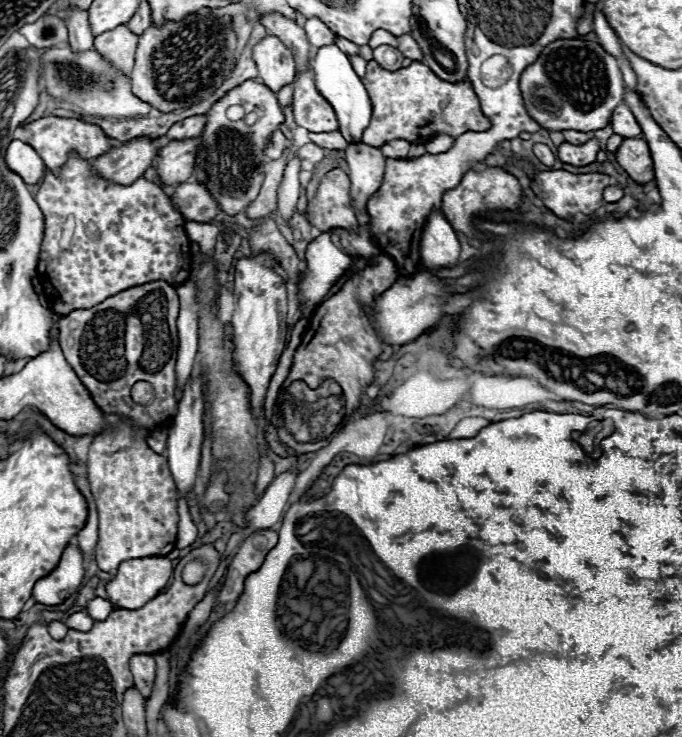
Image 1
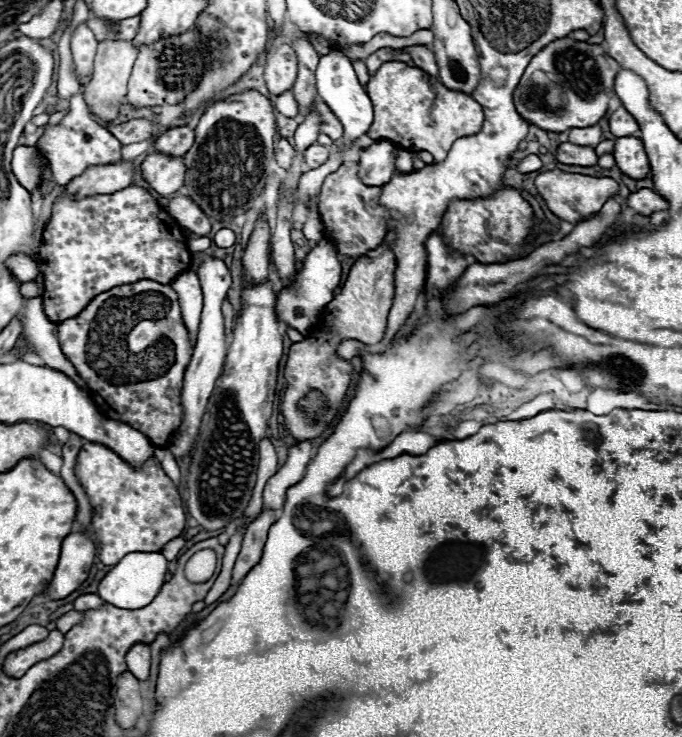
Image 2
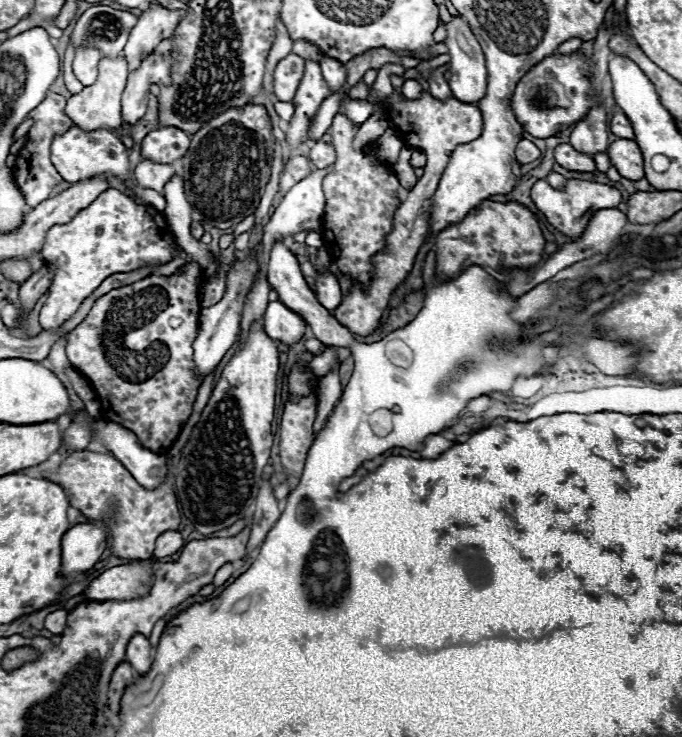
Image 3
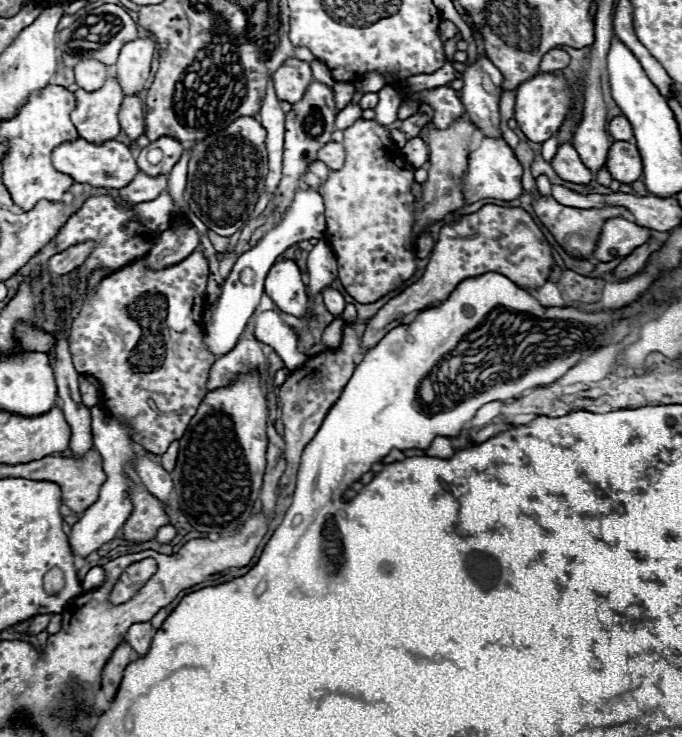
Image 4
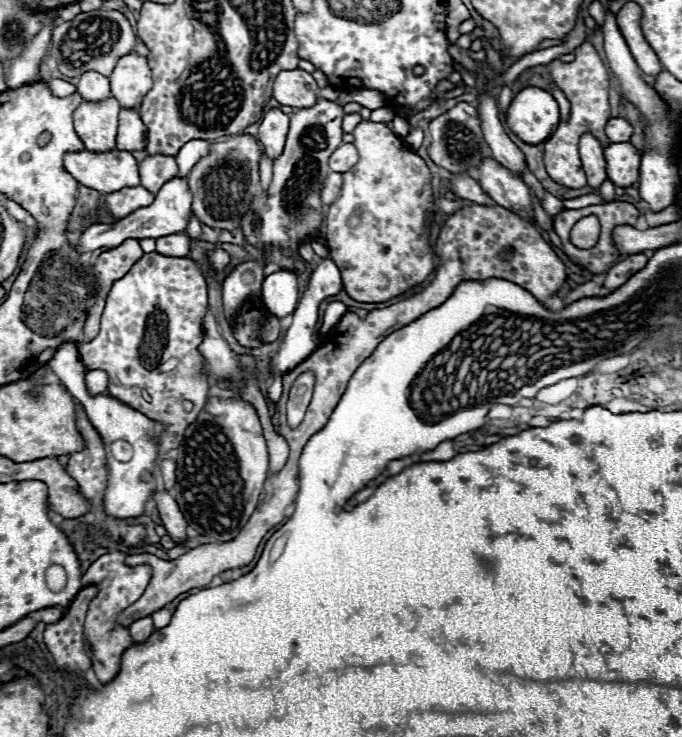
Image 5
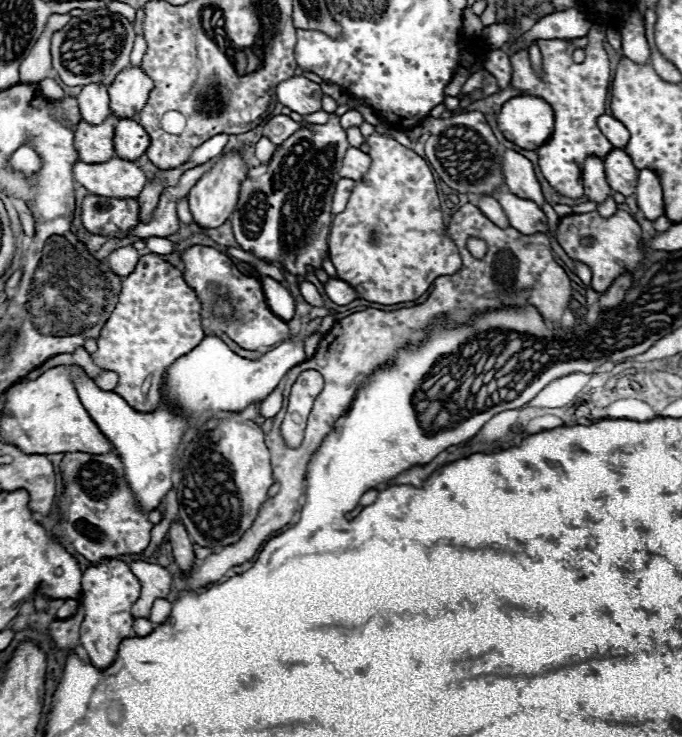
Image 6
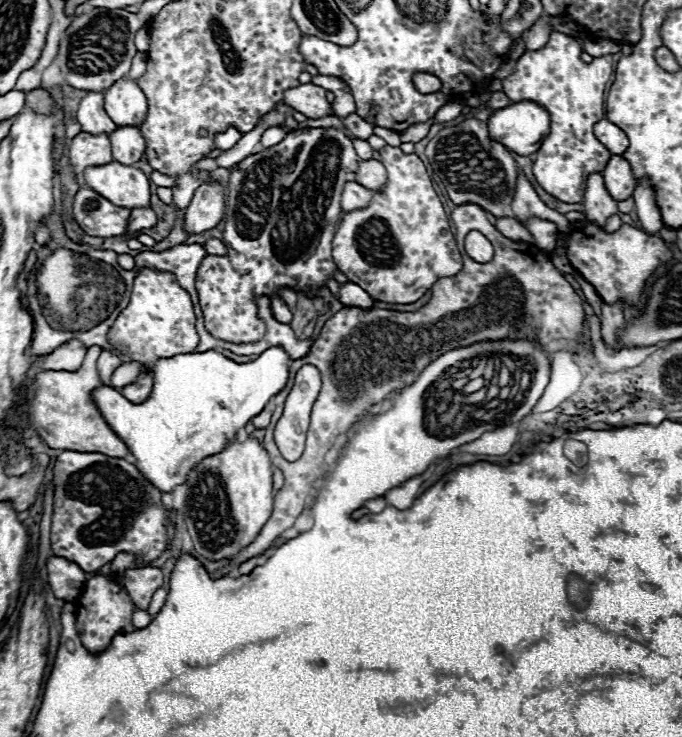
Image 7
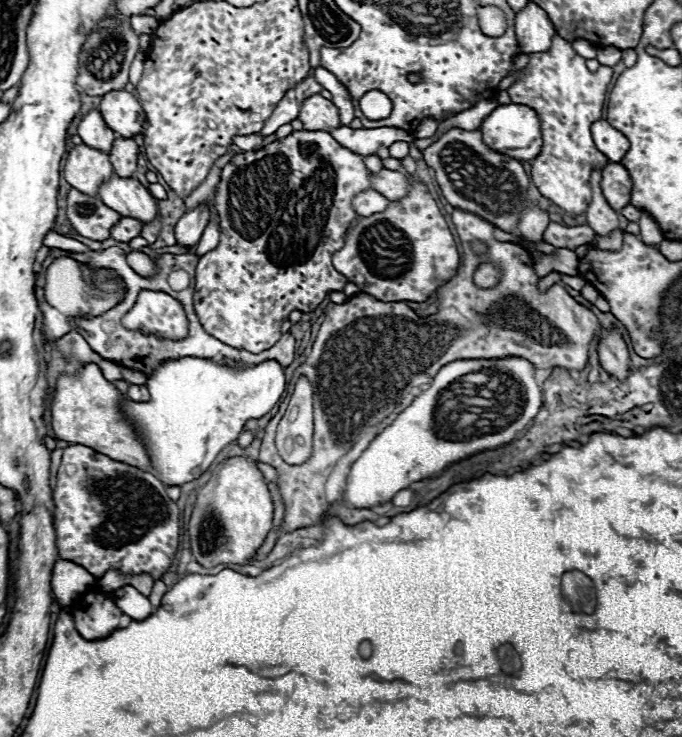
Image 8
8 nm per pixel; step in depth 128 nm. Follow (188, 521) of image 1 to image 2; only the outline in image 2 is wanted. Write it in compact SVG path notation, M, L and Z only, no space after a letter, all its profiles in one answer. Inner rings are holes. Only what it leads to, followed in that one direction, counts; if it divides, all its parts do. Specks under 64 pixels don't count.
M156 448L156 450L154 450L154 456L156 456L156 460L162 464L164 472L166 472L166 474L172 478L172 482L178 486L178 484L180 484L180 470L178 470L178 464L176 464L174 456L172 456L166 448Z

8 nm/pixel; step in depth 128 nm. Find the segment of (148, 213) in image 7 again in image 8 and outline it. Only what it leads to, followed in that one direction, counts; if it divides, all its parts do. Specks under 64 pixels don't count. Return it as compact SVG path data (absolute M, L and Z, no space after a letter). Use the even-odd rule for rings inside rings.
M122 218L114 228L112 228L112 238L118 242L130 242L132 238L136 238L144 228L144 222L136 220L136 218Z

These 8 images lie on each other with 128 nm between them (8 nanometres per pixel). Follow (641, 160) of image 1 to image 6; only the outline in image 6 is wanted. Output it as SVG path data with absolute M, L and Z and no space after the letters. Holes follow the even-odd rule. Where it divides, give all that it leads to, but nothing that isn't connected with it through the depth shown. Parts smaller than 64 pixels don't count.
M612 148L604 156L604 166L608 184L614 192L620 192L624 196L634 194L638 182L638 168L632 164L632 158L622 148Z

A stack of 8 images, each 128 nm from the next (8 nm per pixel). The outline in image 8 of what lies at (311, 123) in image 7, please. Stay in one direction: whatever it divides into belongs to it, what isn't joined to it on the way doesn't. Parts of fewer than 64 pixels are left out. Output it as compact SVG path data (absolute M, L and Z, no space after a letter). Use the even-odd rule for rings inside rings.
M340 126L330 132L342 146L350 148L356 154L376 154L378 146L390 146L398 140L412 142L414 136L410 132L404 132L400 128L360 128L354 130L350 126Z

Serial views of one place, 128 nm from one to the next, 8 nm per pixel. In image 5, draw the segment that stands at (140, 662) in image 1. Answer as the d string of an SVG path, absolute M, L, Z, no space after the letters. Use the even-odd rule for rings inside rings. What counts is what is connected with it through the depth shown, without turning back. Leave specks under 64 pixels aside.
M146 616L146 618L140 618L140 620L132 622L128 630L130 630L132 640L134 640L136 644L140 644L140 642L144 642L144 640L146 640L146 638L155 631L155 628L152 618Z

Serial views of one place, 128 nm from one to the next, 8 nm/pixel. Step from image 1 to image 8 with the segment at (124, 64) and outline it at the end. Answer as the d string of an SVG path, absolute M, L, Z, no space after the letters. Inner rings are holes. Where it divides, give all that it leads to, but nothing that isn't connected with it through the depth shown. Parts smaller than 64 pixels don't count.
M86 144L72 146L64 166L64 178L70 182L72 188L84 194L98 194L100 184L110 178L112 164L106 152L96 148L88 148Z

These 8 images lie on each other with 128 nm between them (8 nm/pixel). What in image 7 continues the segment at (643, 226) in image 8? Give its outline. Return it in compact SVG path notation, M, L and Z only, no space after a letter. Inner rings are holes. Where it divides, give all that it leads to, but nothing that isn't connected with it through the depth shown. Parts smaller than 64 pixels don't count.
M642 178L634 190L634 202L636 202L636 212L640 216L640 222L648 234L656 234L664 222L660 216L660 210L656 206L656 194L648 178Z

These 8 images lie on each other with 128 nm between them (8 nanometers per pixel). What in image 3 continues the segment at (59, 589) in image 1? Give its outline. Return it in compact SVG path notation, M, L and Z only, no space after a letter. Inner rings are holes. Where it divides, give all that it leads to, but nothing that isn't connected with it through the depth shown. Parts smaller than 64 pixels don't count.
M94 522L72 526L62 538L62 576L72 580L70 574L90 570L106 550L108 528Z

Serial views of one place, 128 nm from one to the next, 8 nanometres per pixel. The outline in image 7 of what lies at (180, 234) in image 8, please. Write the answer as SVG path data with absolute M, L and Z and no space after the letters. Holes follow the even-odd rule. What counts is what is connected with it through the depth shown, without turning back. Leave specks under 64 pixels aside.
M220 182L202 184L186 208L184 228L190 234L200 234L204 230L216 228L224 216L226 208L226 188Z

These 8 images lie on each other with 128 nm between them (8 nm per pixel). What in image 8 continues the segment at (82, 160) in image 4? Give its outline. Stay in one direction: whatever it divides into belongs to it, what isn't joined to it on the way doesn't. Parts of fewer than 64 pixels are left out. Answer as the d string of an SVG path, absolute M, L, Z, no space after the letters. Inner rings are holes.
M112 174L104 184L100 184L100 198L122 216L138 218L144 224L156 218L156 198L134 176L120 178Z

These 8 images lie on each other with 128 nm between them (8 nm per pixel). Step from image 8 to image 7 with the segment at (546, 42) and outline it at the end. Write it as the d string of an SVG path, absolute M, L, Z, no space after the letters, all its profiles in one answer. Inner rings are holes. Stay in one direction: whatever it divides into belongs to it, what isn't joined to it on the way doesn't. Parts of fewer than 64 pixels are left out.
M542 16L530 30L526 30L522 34L522 38L526 40L527 50L538 50L542 48L546 42L548 42L548 36L550 36L550 26L548 26L548 16Z

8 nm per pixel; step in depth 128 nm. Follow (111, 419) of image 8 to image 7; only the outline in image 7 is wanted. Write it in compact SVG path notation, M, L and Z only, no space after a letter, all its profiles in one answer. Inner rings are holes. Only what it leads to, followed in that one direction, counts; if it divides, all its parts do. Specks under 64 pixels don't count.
M88 348L86 358L82 362L82 366L76 372L68 372L68 370L46 370L36 374L36 378L32 380L32 384L28 386L26 394L24 394L24 402L22 402L22 420L26 416L26 426L40 438L46 442L48 448L54 450L74 450L74 452L100 452L106 454L110 458L128 458L132 462L132 456L128 452L128 448L124 446L124 442L110 430L110 426L104 422L104 418L100 416L96 404L92 402L90 394L94 388L102 386L102 380L98 378L96 372L96 360L100 356L100 348Z

